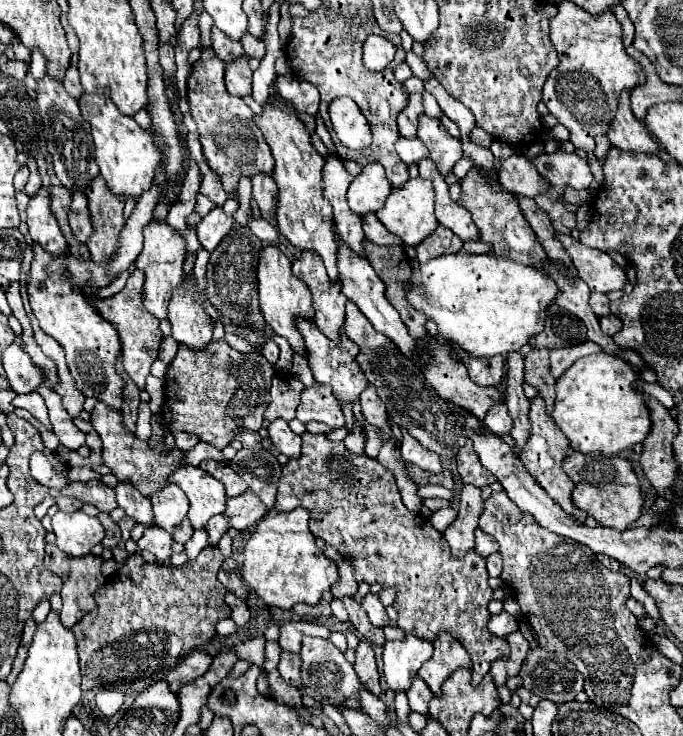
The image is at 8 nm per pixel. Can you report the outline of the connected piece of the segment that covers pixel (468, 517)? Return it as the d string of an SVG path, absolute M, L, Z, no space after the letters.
M464 485L458 501L458 517L444 533L452 557L464 557L474 547L474 531L478 527L480 509L482 509L480 489L474 485Z

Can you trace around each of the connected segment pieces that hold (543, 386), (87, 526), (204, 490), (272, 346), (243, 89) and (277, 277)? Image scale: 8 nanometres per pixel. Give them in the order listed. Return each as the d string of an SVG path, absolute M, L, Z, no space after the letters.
M532 349L530 355L524 359L524 381L536 387L538 397L544 399L546 403L548 415L552 415L554 397L556 397L556 389L554 389L556 381L552 381L552 375L548 375L548 357L550 357L548 349Z
M58 511L52 517L52 529L56 533L56 545L70 557L88 555L90 549L104 537L104 527L98 517L90 517L82 511Z
M182 465L172 473L172 477L168 477L168 481L178 485L186 493L190 501L188 519L192 527L204 527L210 517L224 511L226 505L224 485L210 477L206 471L202 471L200 467Z
M268 339L266 341L266 345L262 347L262 351L260 351L272 365L278 361L278 353L280 353L280 349L278 349L278 345L272 341L272 339Z
M246 55L226 67L226 89L234 97L246 97L252 93L252 71Z
M266 245L260 253L260 263L258 263L258 297L260 297L260 309L266 319L266 323L272 327L276 335L282 335L294 353L308 357L304 339L296 327L296 319L304 321L314 321L314 309L312 309L312 293L308 293L306 285L300 283L298 277L292 275L290 261L288 257L274 245Z

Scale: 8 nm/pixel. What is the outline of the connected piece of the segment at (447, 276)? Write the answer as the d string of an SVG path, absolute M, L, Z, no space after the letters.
M460 251L420 265L412 273L408 301L438 325L438 337L474 357L508 355L544 329L546 309L556 301L560 287L540 267L522 265L508 257L472 255Z

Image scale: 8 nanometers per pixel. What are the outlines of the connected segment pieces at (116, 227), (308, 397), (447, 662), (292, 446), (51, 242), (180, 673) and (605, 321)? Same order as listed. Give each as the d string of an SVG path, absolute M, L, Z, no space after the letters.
M100 175L92 179L92 185L84 191L84 195L88 199L90 219L94 227L86 245L94 261L106 261L114 253L116 237L120 235L126 223L122 217L124 201L108 193L108 187L104 185L104 179Z
M314 385L304 389L302 401L296 411L296 419L302 423L320 421L326 423L330 429L344 427L344 413L340 401L336 401L332 389L324 385Z
M440 633L440 637L434 641L432 659L420 667L418 675L426 681L432 693L440 697L442 683L460 667L472 669L468 651L454 637L448 637L448 633Z
M278 419L268 425L268 433L276 449L286 457L300 457L300 437L294 435L284 419Z
M40 189L30 199L26 213L28 213L26 223L30 227L32 241L36 241L50 255L60 255L68 249L68 245L64 241L64 235L60 233L60 227L56 225L56 217L52 217L46 189Z
M192 651L190 655L186 655L174 669L170 669L166 675L164 675L164 681L168 683L168 689L172 693L178 693L178 689L198 677L202 677L208 667L212 663L212 657L202 653L202 651Z
M604 315L604 317L600 317L600 325L602 325L602 329L604 329L606 335L616 335L616 333L622 329L622 321L616 319L614 315Z

